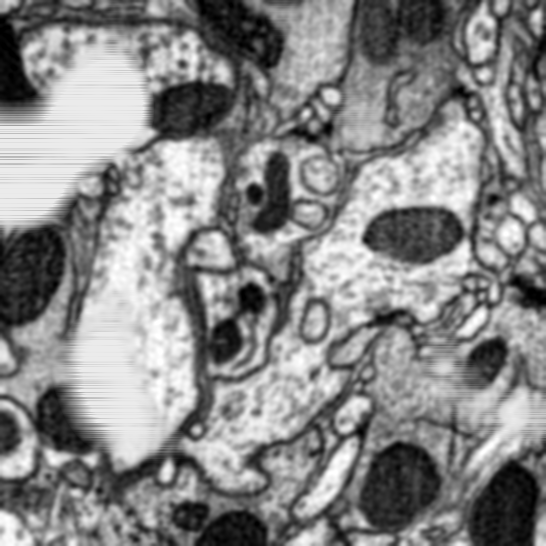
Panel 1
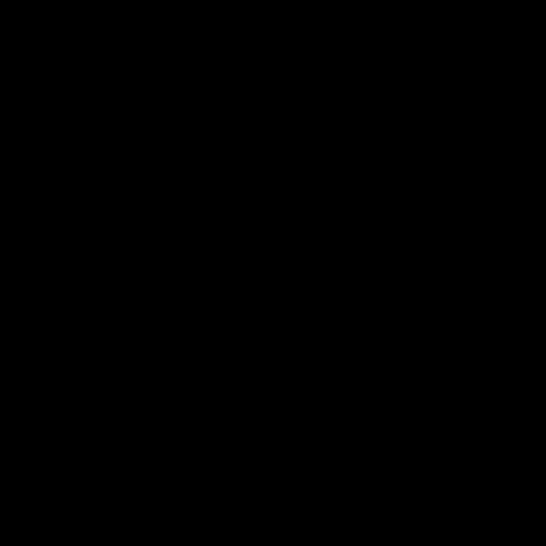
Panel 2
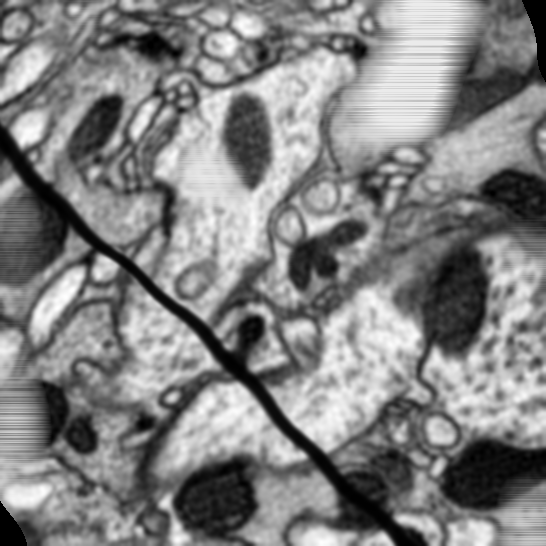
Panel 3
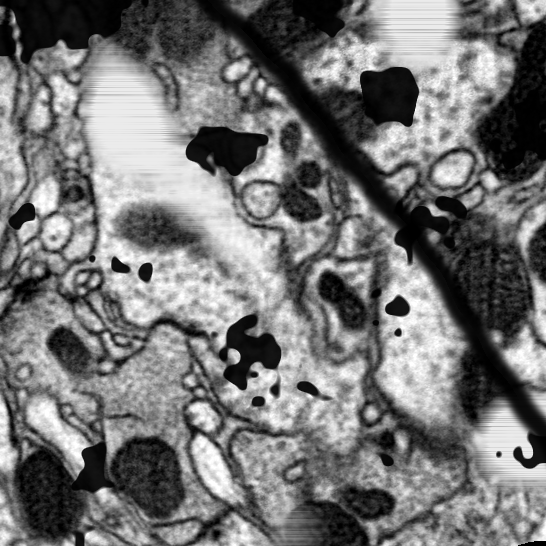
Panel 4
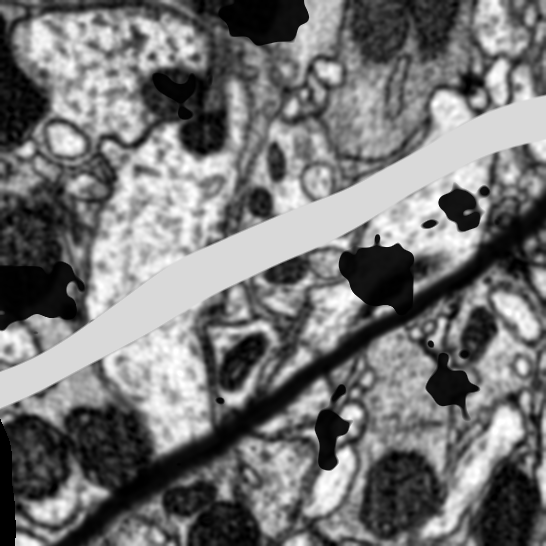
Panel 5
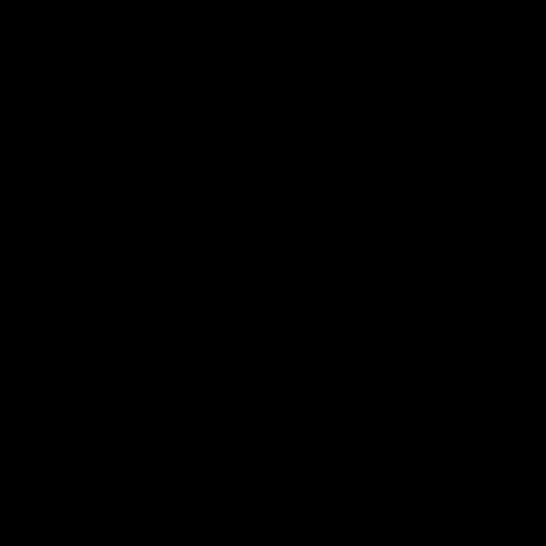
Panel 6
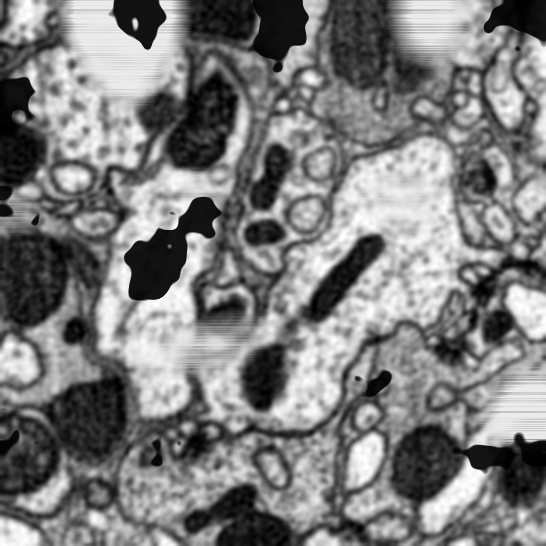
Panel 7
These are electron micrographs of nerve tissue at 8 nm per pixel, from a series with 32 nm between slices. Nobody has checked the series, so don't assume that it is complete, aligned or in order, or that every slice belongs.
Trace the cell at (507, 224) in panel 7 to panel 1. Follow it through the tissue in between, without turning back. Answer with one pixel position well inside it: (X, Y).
(510, 236)

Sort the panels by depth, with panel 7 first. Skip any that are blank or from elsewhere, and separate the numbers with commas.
7, 5, 4, 3, 1

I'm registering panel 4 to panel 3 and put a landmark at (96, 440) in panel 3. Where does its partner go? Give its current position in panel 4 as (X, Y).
(381, 493)

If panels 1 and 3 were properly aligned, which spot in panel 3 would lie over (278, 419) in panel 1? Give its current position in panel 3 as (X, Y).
(146, 326)

